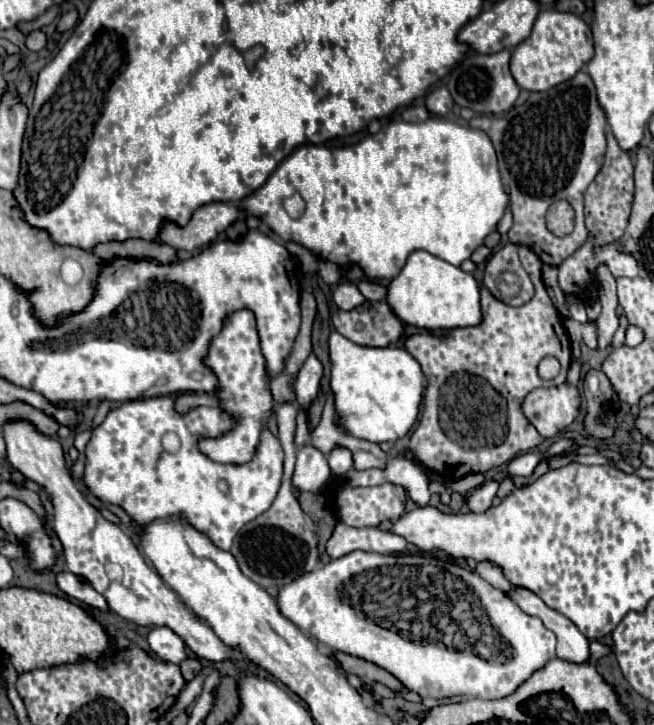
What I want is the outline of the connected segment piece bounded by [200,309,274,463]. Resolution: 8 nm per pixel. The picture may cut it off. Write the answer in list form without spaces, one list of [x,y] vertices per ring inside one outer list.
[[[242,309],[226,319],[220,335],[212,339],[206,365],[218,375],[218,395],[222,397],[222,405],[226,407],[226,411],[238,419],[238,425],[218,439],[202,439],[200,449],[204,455],[218,463],[246,463],[252,459],[258,447],[260,429],[268,421],[270,409],[274,405],[268,387],[270,381],[266,375],[266,363],[258,347],[258,333],[252,311]]]

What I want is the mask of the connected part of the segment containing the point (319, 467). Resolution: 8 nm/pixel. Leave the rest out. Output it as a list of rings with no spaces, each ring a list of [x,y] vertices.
[[[300,447],[296,467],[292,475],[292,487],[296,491],[318,491],[324,485],[324,463],[326,457],[314,447]]]

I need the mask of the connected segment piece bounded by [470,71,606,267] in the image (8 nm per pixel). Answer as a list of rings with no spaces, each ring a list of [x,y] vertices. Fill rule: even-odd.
[[[578,71],[566,83],[550,91],[530,93],[528,101],[512,107],[502,117],[476,115],[470,119],[472,129],[484,131],[498,157],[502,181],[510,187],[514,223],[508,231],[512,243],[530,247],[546,265],[558,267],[578,247],[586,243],[584,225],[584,191],[602,167],[606,153],[606,113],[596,99],[596,89],[586,71]],[[556,201],[568,201],[576,211],[572,235],[556,237],[546,229],[546,209]]]

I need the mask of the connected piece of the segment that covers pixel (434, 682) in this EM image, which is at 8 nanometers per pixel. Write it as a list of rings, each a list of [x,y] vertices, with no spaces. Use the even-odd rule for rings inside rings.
[[[352,551],[340,559],[332,559],[330,563],[294,579],[290,585],[280,587],[278,607],[284,617],[288,617],[296,627],[306,631],[316,641],[324,643],[332,651],[342,651],[348,655],[362,657],[370,663],[376,663],[378,667],[392,673],[404,687],[418,693],[420,697],[438,699],[438,697],[460,695],[460,697],[478,697],[478,699],[502,699],[502,697],[512,695],[534,671],[542,669],[550,659],[556,657],[554,633],[546,629],[540,619],[526,615],[504,591],[494,589],[490,583],[486,583],[480,575],[476,575],[466,565],[444,563],[434,557],[424,557],[424,555],[380,555],[380,553],[368,553],[368,551]]]

